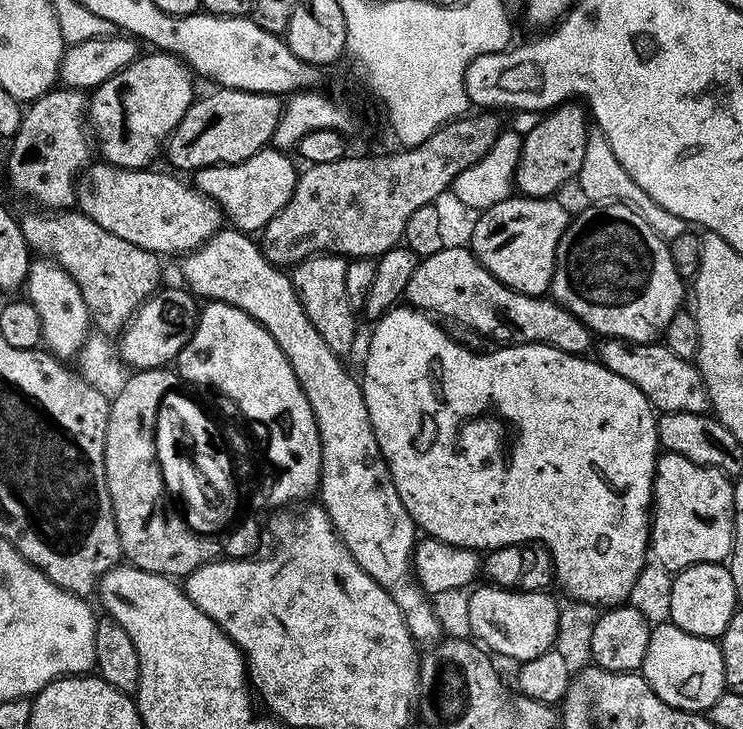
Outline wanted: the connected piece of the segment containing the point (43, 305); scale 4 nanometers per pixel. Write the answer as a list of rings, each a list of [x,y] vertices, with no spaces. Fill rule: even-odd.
[[[51,258],[33,259],[32,264],[28,267],[26,299],[38,310],[44,330],[42,340],[47,351],[57,358],[79,357],[94,320],[88,311],[86,298],[72,275]]]

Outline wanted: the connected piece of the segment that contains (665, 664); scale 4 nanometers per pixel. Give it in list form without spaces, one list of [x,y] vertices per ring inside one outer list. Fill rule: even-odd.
[[[671,622],[657,623],[653,627],[650,646],[646,646],[642,675],[666,706],[683,712],[707,713],[726,690],[724,659],[719,643],[706,636],[690,634]]]

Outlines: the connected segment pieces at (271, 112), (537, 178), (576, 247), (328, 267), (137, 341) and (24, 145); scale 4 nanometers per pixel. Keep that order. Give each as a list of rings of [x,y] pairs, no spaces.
[[[218,88],[216,92],[195,99],[166,142],[166,154],[182,170],[195,172],[206,165],[236,164],[252,157],[271,143],[274,130],[280,124],[283,99],[275,93],[238,91],[236,88]]]
[[[565,102],[541,115],[534,127],[523,133],[522,155],[516,166],[515,182],[515,187],[523,195],[552,198],[567,180],[575,181],[579,177],[582,158],[586,154],[590,120],[579,103],[572,103],[576,102]]]
[[[600,202],[595,206],[584,206],[580,213],[571,217],[570,223],[564,237],[560,240],[558,246],[558,254],[556,255],[556,269],[554,270],[554,278],[550,289],[551,295],[557,304],[562,305],[566,310],[570,310],[570,314],[574,314],[588,327],[593,333],[599,334],[604,338],[617,338],[620,340],[632,340],[635,344],[651,344],[659,341],[664,335],[664,331],[670,326],[670,318],[674,318],[676,312],[681,311],[684,300],[684,284],[685,277],[678,274],[678,270],[674,270],[674,258],[670,258],[670,250],[668,249],[668,241],[653,230],[650,222],[646,222],[646,218],[630,204],[623,202]]]
[[[317,254],[308,256],[291,269],[292,284],[300,293],[300,301],[308,317],[326,344],[337,354],[345,354],[356,344],[356,312],[354,302],[346,290],[348,260],[339,254]]]
[[[161,287],[136,309],[132,319],[119,333],[120,359],[132,370],[163,368],[171,365],[176,355],[190,342],[200,318],[200,309],[197,297],[187,287]]]
[[[53,87],[23,109],[20,125],[15,136],[11,137],[12,153],[8,156],[8,176],[16,183],[16,188],[24,196],[29,196],[44,210],[68,210],[76,204],[78,177],[89,167],[94,154],[94,140],[90,135],[88,115],[89,97],[83,91]]]

